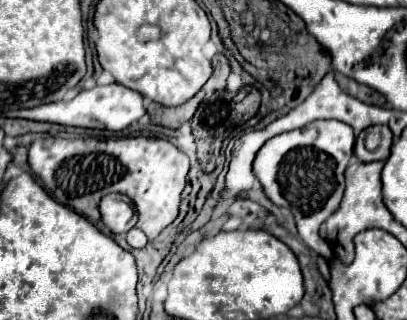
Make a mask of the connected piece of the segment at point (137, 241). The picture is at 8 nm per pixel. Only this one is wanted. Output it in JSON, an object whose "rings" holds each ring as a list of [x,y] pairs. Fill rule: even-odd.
{"rings":[[[132,228],[128,234],[126,234],[126,242],[132,246],[132,248],[144,248],[146,246],[146,234],[140,230],[140,228]]]}

